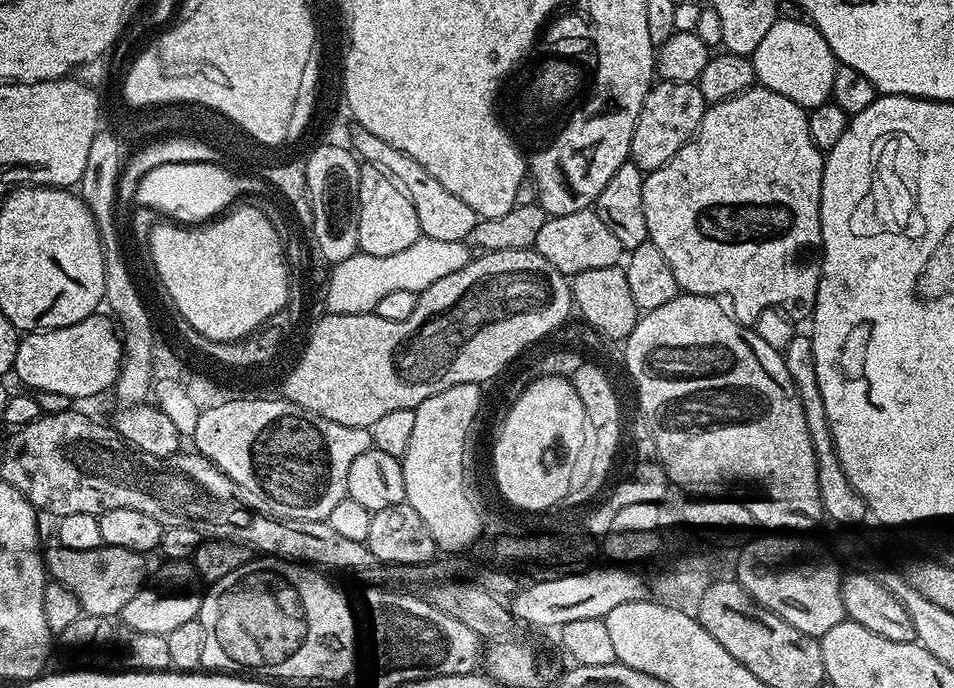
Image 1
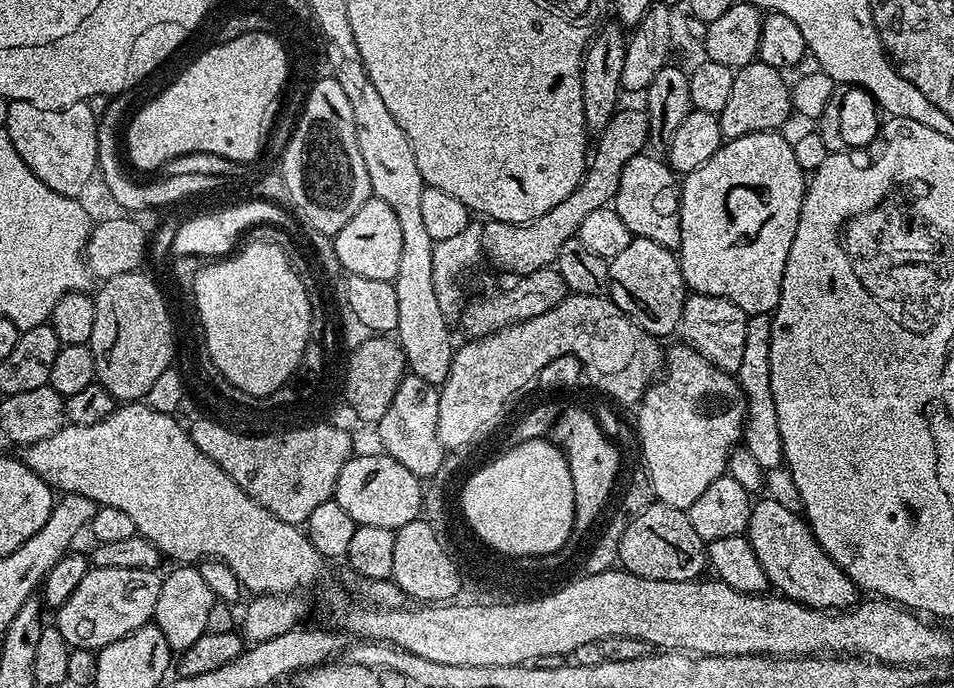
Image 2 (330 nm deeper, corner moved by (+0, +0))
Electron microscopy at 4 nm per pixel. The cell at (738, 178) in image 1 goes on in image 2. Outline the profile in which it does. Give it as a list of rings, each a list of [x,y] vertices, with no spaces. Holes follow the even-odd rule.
[[[776,130],[755,132],[754,134],[746,134],[742,138],[734,138],[721,143],[720,148],[714,154],[714,158],[710,158],[710,162],[706,162],[702,166],[698,166],[698,170],[687,173],[680,185],[680,247],[678,249],[678,259],[685,285],[693,293],[701,292],[714,298],[726,298],[730,302],[734,302],[734,306],[738,306],[743,312],[749,314],[757,312],[771,314],[775,312],[778,306],[778,298],[782,290],[782,278],[786,270],[786,258],[790,254],[790,246],[794,242],[794,234],[798,230],[798,218],[806,191],[806,174],[798,166],[798,161],[794,159],[792,140],[780,135],[784,134]]]

